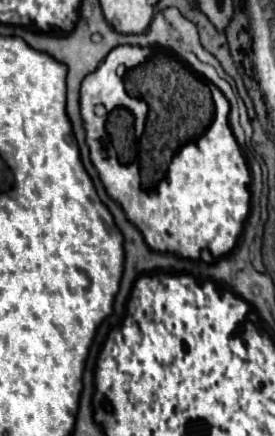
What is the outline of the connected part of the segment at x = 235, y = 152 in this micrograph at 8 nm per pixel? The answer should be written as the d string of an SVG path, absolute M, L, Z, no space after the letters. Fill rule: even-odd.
M118 45L108 53L104 63L83 80L80 88L80 113L86 125L86 143L90 147L92 163L100 173L108 195L122 205L126 217L142 231L144 241L154 251L174 253L186 259L202 259L206 251L210 251L214 259L226 257L236 247L244 223L250 215L250 171L228 125L228 99L214 85L208 85L212 101L216 105L216 117L212 125L206 129L204 135L200 135L198 141L190 141L180 149L180 153L168 165L164 179L156 185L154 191L144 191L136 165L120 165L116 157L108 157L108 153L112 151L106 147L104 141L106 115L98 111L126 107L135 118L135 136L139 138L142 135L144 114L146 122L148 105L145 101L130 97L126 93L122 79L116 75L116 69L118 65L124 65L126 69L138 67L148 57L148 47ZM100 104L104 107L100 107Z

